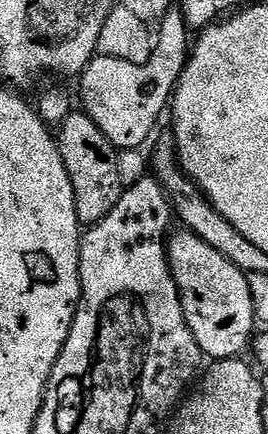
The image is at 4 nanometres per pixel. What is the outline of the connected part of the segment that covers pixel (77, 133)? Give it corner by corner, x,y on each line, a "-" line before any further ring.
85,113
70,114
64,123
59,124
58,142
62,161
66,165
66,173
70,173
70,185
74,185
74,205
78,213
78,221
85,228
93,227
98,221
102,221
102,217
106,217
106,213
110,213
110,209
114,209
114,205
118,205
124,192
121,174
118,173
118,150

